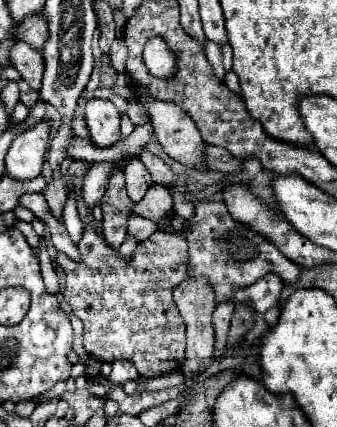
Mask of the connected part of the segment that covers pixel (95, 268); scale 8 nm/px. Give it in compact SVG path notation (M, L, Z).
M87 227L78 249L83 253L83 260L73 260L62 252L55 260L66 274L64 300L84 324L84 350L104 362L114 362L118 358L130 360L138 374L146 378L158 378L180 370L182 362L186 362L186 326L172 302L172 288L186 278L186 240L172 232L154 232L148 240L138 244L132 260L124 260L116 250L108 248L100 234Z

